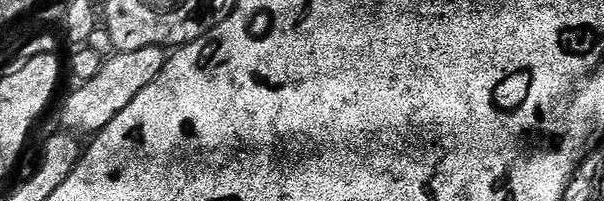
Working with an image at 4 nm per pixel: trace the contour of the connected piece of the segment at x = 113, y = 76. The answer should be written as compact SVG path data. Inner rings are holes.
M149 47L111 54L103 62L100 73L92 77L92 81L75 86L75 91L67 97L66 104L62 107L62 123L66 126L63 128L70 133L83 131L86 137L103 131L120 112L128 109L130 102L145 87L156 81L156 77L164 69L167 58L168 51L165 47Z

